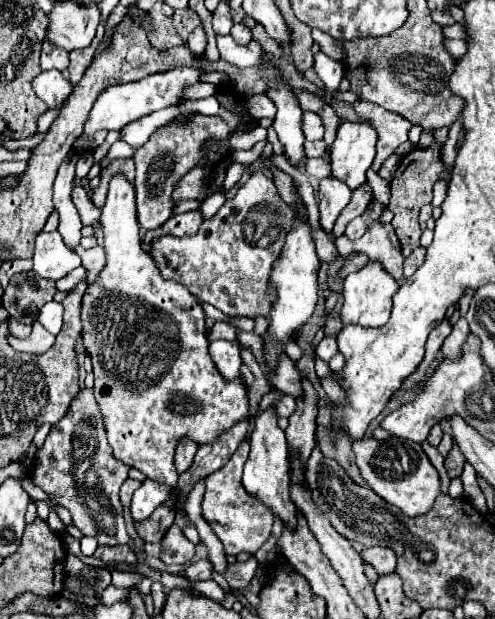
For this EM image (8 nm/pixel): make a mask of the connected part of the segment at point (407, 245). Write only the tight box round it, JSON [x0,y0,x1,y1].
[388,146,450,256]

